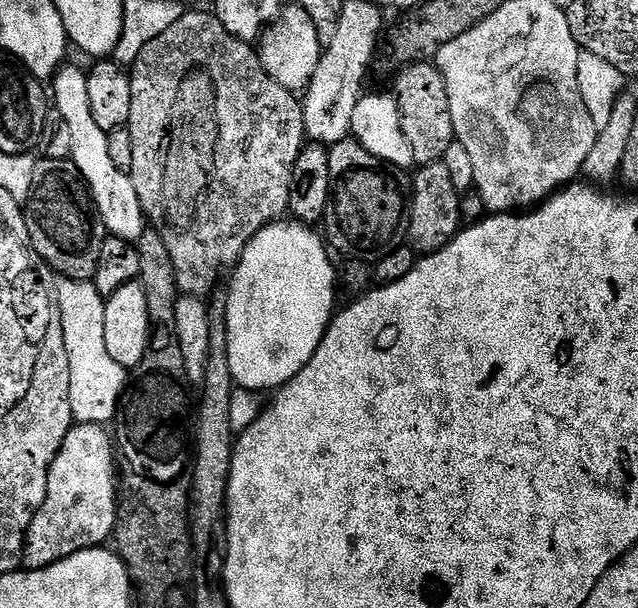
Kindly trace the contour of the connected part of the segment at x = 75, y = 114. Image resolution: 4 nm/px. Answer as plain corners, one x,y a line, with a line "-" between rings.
61,67
52,78
50,96
54,101
55,111
60,112
62,118
66,118
66,123
70,125
70,135
74,141
70,158
76,163
88,183
88,188
92,191
105,229
113,236
136,242
145,232
146,217
138,202
138,194
132,185
131,175
114,166
114,161
110,159
108,133
102,130
102,126
98,126
98,122
94,122
94,113
90,110
90,90
86,90
87,71
83,67
81,69
68,67

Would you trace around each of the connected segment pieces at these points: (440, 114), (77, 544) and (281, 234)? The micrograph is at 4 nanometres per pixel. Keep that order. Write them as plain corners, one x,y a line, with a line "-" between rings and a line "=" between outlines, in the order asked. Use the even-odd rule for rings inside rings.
432,62
409,64
397,71
394,95
400,107
402,134
414,150
416,164
435,164
443,161
446,150
456,140
454,122
450,118
450,98
446,94
446,78
=
73,423
62,442
62,450
56,455
48,471
46,502
42,502
38,514
34,514
34,522
30,522
28,540
24,544
23,567
25,569
49,568
54,566
54,562
70,558
87,548
107,545
113,539
118,507
116,460
118,461
118,456
114,451
114,440
105,425
=
281,218
265,226
240,255
240,262
231,273
232,285
226,288
228,365
233,381
239,387
259,394
266,393
267,388
278,390
296,377
298,370
302,370
310,358
314,358
314,350
318,350
338,308
338,268
334,260
332,264
327,251
329,249
321,233
319,236
307,224

